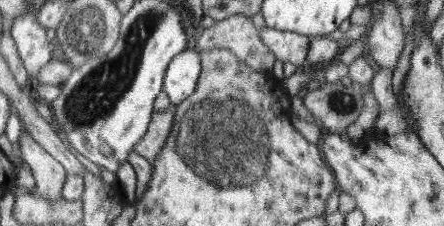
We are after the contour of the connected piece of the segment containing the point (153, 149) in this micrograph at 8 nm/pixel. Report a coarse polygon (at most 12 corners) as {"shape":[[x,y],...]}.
{"shape":[[173,107],[154,111],[133,151],[153,162],[170,138]]}

